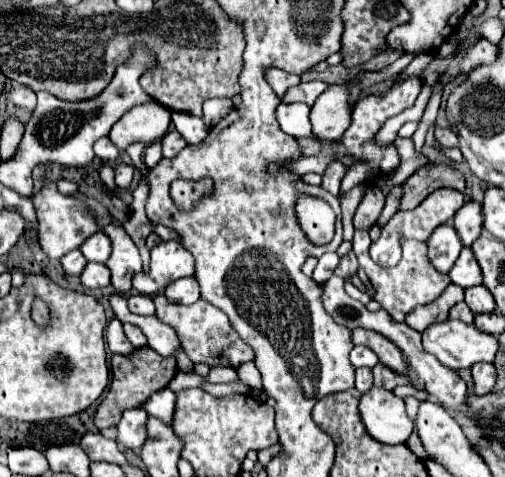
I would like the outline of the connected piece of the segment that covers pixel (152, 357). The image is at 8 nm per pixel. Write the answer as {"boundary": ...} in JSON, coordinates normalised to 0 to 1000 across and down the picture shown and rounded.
{"boundary":[[[281,727],[281,732],[261,736],[257,744],[222,744],[218,774],[222,774],[218,816],[214,816],[214,828],[202,841],[202,849],[194,853],[190,874],[186,874],[186,891],[194,899],[226,895],[234,887],[234,878],[242,874],[242,862],[277,853],[301,824],[325,816],[337,803],[337,795],[349,786],[349,753],[345,748],[317,748],[305,732]]]}

